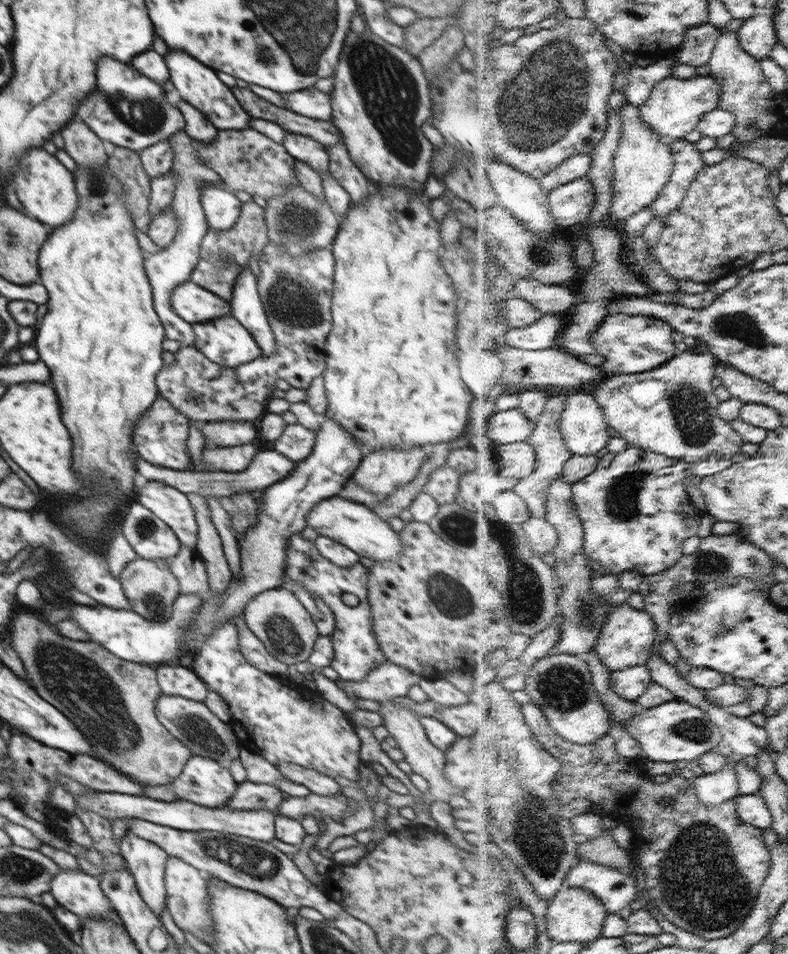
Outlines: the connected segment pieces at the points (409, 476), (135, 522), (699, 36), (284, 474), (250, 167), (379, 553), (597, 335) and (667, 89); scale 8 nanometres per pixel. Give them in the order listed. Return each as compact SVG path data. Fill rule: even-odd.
M426 446L408 449L376 449L366 455L353 472L352 480L367 492L387 499L398 488L410 483L427 458Z
M138 501L128 504L120 526L119 532L140 558L167 561L179 554L182 545L175 532Z
M712 22L693 29L687 37L686 43L678 50L678 59L691 66L709 65L716 51L723 30Z
M264 450L256 453L252 462L248 464L246 470L242 472L224 471L195 471L192 467L189 470L179 471L164 467L157 467L144 460L140 455L134 455L134 466L138 474L147 481L162 482L176 488L179 492L188 496L190 493L200 494L204 498L208 497L231 497L232 494L240 492L251 492L252 490L262 490L272 487L274 484L284 481L294 472L297 462L273 450Z
M252 128L244 130L218 130L215 140L209 144L203 144L191 139L193 150L198 154L200 162L208 168L215 170L222 181L235 192L244 190L252 196L258 194L266 201L278 195L284 195L290 187L290 183L298 183L294 172L294 158L284 149L284 146L276 144L264 134Z
M338 496L316 504L307 515L307 526L314 528L319 535L330 537L346 546L367 563L396 561L403 554L403 543L399 533L392 530L389 521L385 521L366 506Z
M618 312L608 316L608 320L592 336L592 341L598 352L606 357L601 368L607 376L636 374L662 367L679 353L674 331L675 326L662 318Z
M698 76L692 79L671 77L659 83L650 100L642 104L640 109L644 121L650 123L667 144L674 145L680 138L685 138L698 129L708 112L720 108L722 98L724 98L723 84L714 76Z

